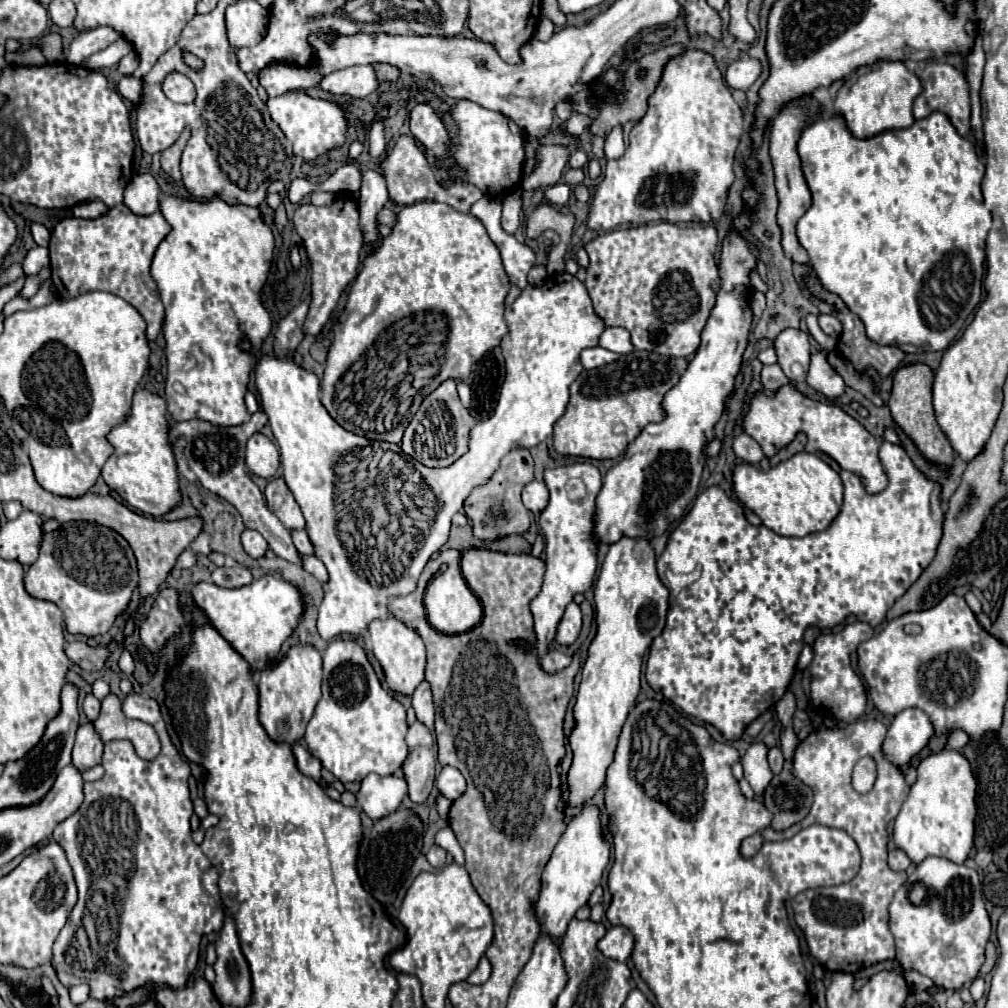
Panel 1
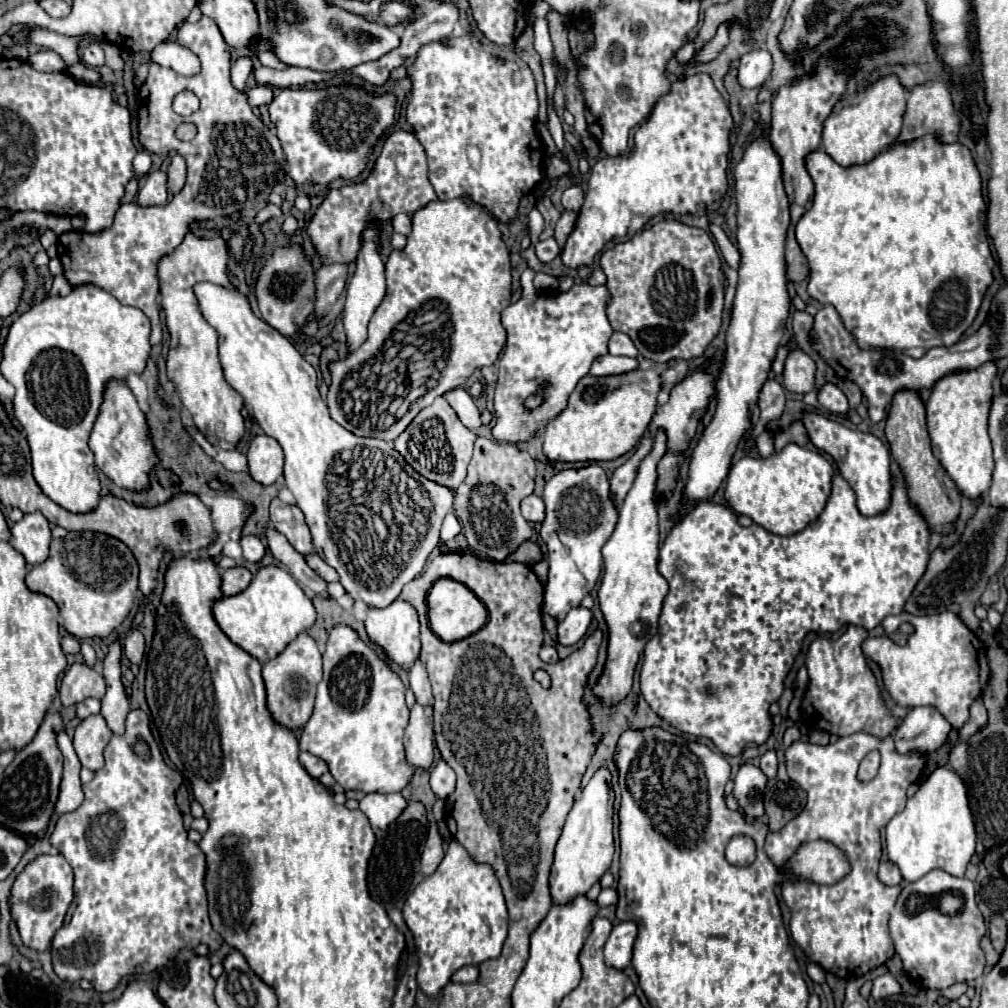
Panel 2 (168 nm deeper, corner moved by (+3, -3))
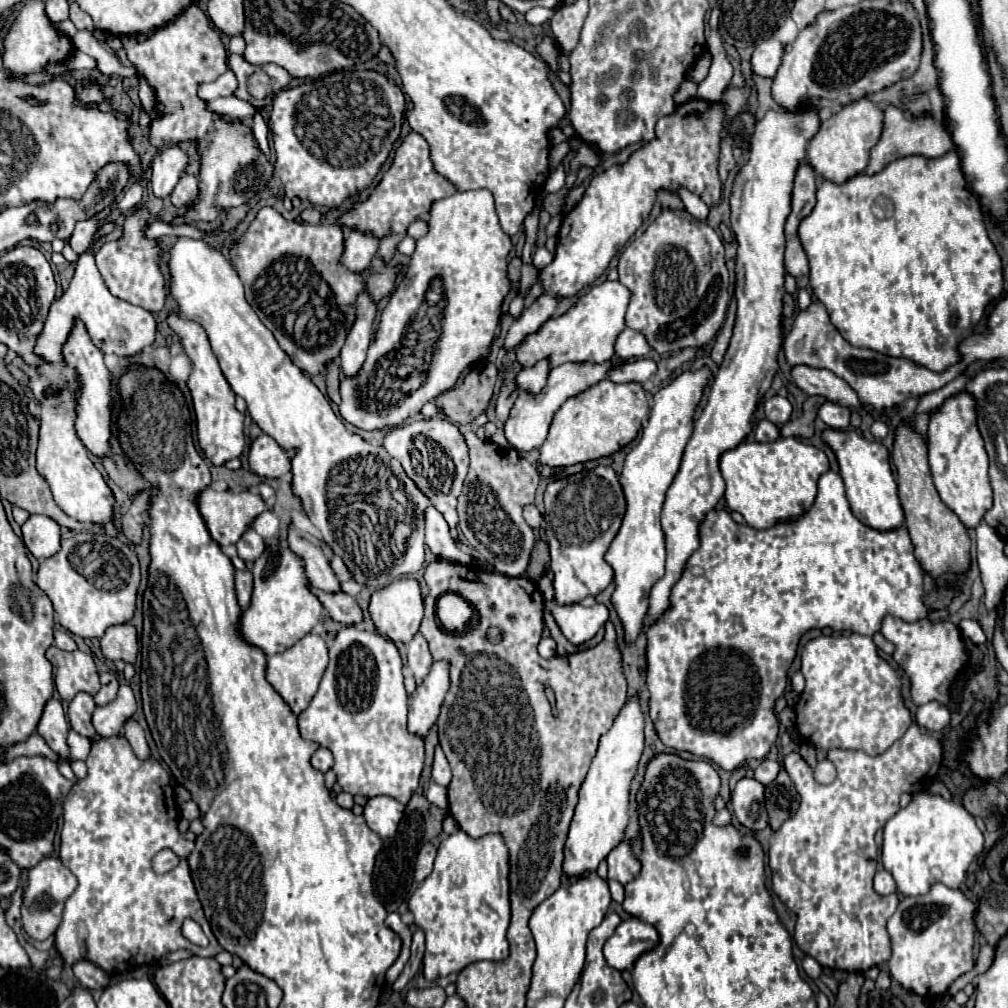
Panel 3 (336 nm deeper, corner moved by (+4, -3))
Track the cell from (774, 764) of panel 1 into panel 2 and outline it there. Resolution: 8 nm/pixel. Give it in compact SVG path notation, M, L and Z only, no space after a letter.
M767 750L763 756L761 756L761 770L773 778L777 774L777 756L775 756L775 750Z

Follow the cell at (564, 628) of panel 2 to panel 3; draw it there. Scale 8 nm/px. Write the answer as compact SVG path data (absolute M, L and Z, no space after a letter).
M548 600L544 608L552 614L558 628L572 644L584 644L594 638L610 616L604 604L584 608L582 604L558 604L556 600Z

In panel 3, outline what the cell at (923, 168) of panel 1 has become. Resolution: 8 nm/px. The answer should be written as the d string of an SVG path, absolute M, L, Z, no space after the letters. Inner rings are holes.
M956 150L940 158L906 156L874 176L858 174L844 184L824 180L810 216L800 222L800 242L810 262L810 286L826 306L832 324L858 348L906 358L934 372L960 362L958 346L972 332L988 304L1002 296L1002 264L988 238L978 198L966 188ZM884 196L894 202L894 216L876 220L872 206Z

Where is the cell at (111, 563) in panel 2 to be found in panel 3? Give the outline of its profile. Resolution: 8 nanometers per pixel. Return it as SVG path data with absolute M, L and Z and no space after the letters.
M80 532L62 540L58 554L40 562L36 584L48 594L58 622L80 638L100 638L108 626L130 622L140 584L140 568L134 550L118 538Z

